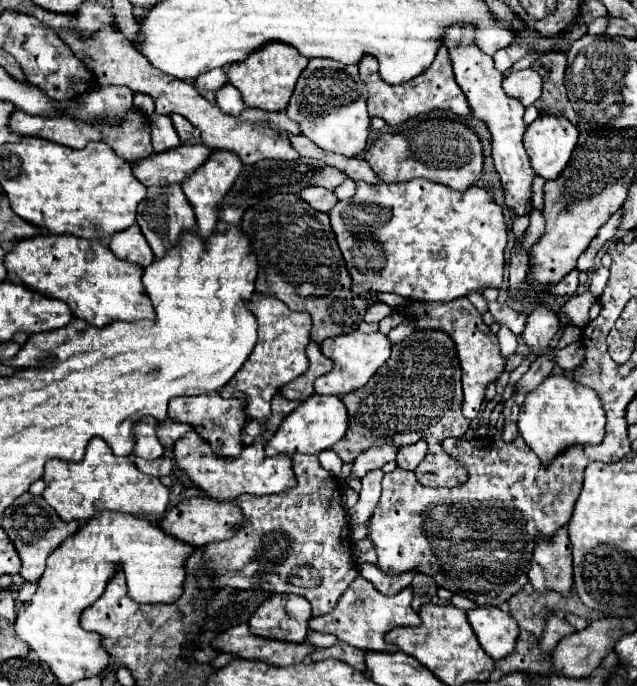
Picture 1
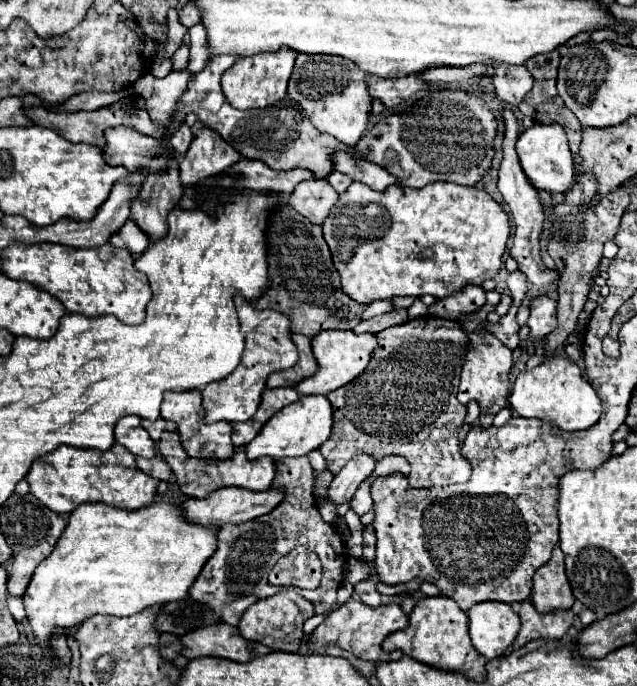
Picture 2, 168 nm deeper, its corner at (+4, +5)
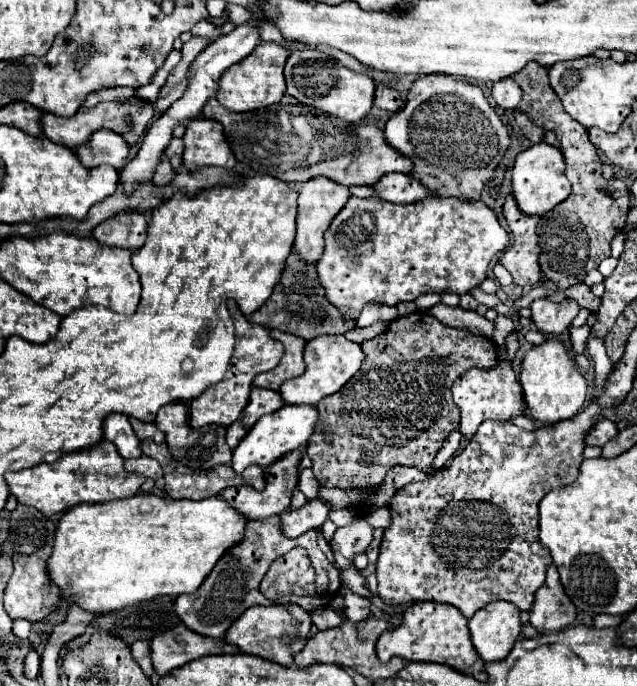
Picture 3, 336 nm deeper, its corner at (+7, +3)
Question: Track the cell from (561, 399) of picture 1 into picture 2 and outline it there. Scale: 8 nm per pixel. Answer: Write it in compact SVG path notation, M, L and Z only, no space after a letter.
M549 357L539 367L519 373L509 395L509 405L519 417L535 417L563 431L583 431L595 425L601 417L601 401L593 385L583 377L577 363L567 357Z

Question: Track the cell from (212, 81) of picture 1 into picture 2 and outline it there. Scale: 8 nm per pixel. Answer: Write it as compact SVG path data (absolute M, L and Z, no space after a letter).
M199 23L189 29L190 56L187 69L195 75L207 65L207 47L205 47L205 28Z

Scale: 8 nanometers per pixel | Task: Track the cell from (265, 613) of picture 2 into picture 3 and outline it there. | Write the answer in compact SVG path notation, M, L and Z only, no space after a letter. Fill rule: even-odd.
M256 605L244 611L244 615L230 625L230 629L224 635L224 641L230 645L236 645L242 653L258 655L262 659L292 667L294 655L302 651L302 647L306 645L310 627L312 627L310 613L306 613L298 605L272 605L272 607ZM290 607L294 607L294 615L290 613Z

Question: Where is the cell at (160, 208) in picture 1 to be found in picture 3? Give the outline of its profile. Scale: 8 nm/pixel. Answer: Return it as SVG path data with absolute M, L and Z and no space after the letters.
M162 155L158 167L154 169L154 177L152 177L152 179L154 179L154 183L156 183L158 187L162 187L162 185L168 185L168 183L172 181L172 177L174 177L174 169L172 169L170 161L166 159L166 155Z

